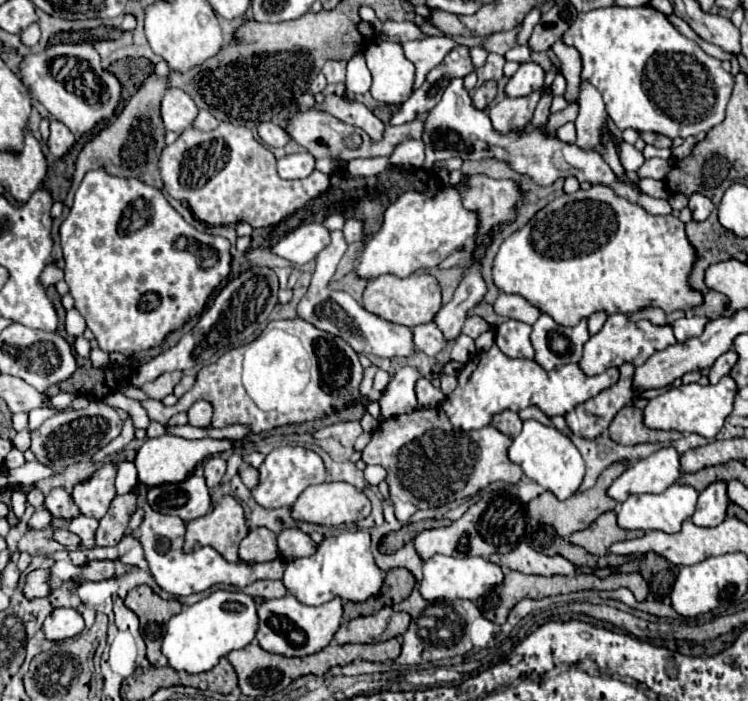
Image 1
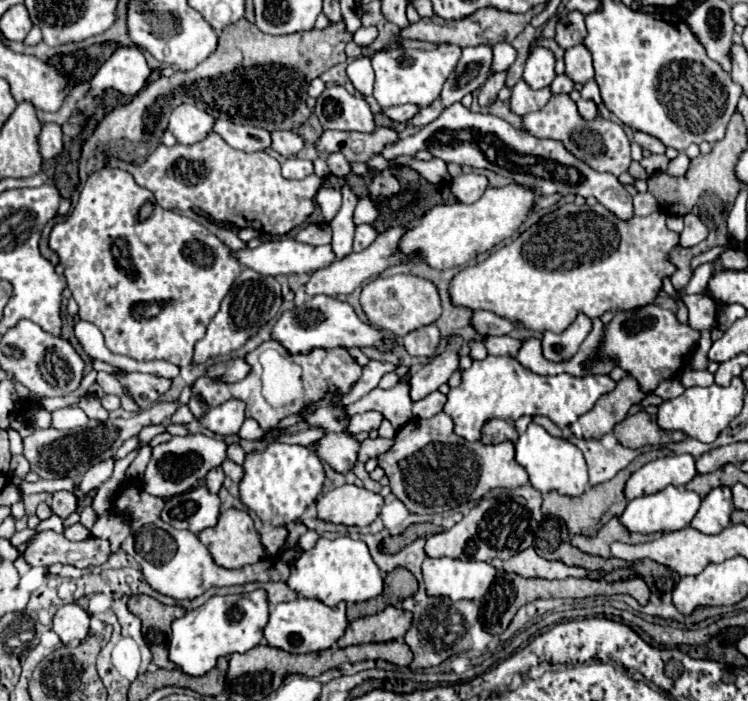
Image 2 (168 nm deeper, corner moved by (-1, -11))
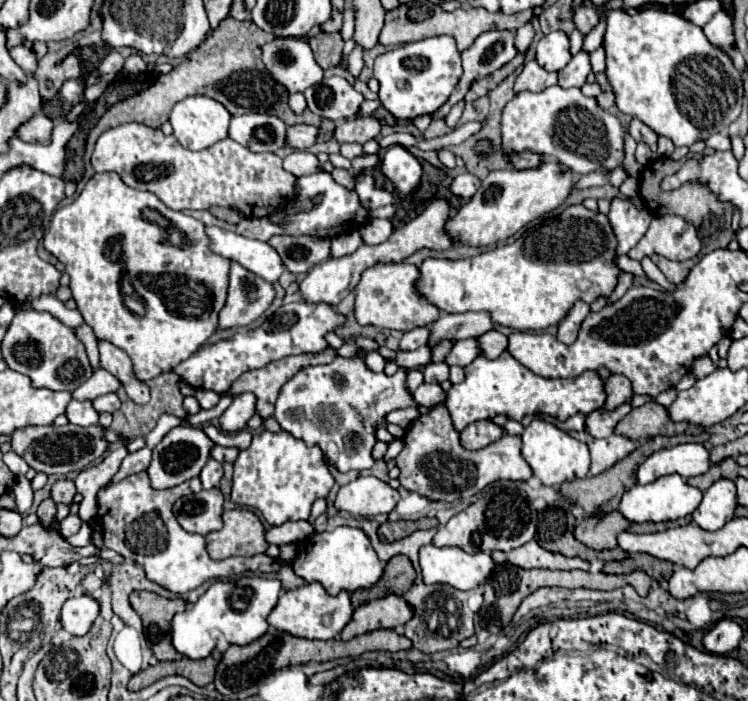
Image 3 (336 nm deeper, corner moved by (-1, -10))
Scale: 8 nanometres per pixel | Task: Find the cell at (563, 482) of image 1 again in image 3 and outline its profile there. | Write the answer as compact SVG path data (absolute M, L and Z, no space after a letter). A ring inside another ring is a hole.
M534 419L522 433L522 457L528 461L532 467L534 475L548 487L562 485L564 481L580 479L588 475L590 469L590 453L586 443L580 443L578 439L570 437L566 431L558 429L556 425L544 421L544 419Z

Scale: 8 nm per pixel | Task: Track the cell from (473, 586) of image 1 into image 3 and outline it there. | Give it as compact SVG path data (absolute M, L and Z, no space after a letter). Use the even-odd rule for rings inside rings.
M424 545L420 549L420 569L424 583L448 583L456 589L474 589L488 571L492 571L492 557L484 551L466 553L460 547Z

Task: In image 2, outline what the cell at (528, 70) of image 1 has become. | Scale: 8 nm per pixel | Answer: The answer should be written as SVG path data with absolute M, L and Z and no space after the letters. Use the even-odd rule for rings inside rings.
M536 48L532 52L532 56L526 60L526 66L524 66L524 74L522 74L522 80L532 88L532 90L540 90L540 88L546 88L550 86L550 82L554 80L554 56L550 50L546 48Z

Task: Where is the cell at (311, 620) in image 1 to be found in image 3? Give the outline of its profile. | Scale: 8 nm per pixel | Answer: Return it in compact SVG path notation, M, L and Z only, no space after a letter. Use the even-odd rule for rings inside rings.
M306 583L298 589L280 593L278 605L268 617L268 623L278 631L288 631L290 635L300 635L306 639L334 639L352 619L352 613L354 609L348 591L340 591L332 597L320 583Z

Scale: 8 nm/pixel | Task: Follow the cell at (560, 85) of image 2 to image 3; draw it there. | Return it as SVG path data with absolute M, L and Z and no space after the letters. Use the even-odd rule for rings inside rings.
M580 51L572 57L572 61L558 71L560 87L582 87L586 83L588 73L592 71L590 67L590 55L586 51Z

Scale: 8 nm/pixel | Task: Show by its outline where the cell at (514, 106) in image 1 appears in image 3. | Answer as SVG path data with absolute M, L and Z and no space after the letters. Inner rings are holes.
M528 61L522 69L522 73L516 77L514 91L516 93L520 93L520 91L542 91L544 87L550 87L556 83L558 83L558 73L546 71L536 61Z

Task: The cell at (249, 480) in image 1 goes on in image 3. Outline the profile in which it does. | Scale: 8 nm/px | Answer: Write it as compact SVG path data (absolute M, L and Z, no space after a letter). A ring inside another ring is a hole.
M214 445L212 449L210 449L210 457L212 459L216 459L216 461L220 461L220 463L224 463L224 461L234 461L236 457L238 457L238 449L236 447L220 447L220 445Z

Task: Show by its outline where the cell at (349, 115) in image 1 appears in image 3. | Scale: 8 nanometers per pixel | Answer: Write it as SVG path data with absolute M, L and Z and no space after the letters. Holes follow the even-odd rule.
M326 77L322 83L312 85L304 91L308 109L320 117L342 121L354 117L364 97L342 77Z

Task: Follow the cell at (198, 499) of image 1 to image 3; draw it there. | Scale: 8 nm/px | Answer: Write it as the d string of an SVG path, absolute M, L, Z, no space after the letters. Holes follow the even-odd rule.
M208 489L186 495L174 503L174 515L178 523L198 535L218 531L222 527L222 493L220 489Z

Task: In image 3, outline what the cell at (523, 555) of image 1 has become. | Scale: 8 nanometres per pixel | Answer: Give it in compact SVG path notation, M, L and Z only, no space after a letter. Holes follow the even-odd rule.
M528 541L526 545L512 551L494 551L491 554L496 564L511 563L524 569L582 569L590 571L590 563L580 557L564 557L560 553L552 553L542 549L536 541Z

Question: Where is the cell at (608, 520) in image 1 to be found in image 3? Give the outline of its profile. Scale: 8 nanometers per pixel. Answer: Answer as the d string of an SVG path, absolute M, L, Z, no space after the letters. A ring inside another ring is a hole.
M620 511L606 513L600 519L596 519L596 515L584 517L576 525L576 539L582 541L586 547L596 549L596 551L612 549L618 545L616 537L622 531L628 531L628 525L638 525L638 523L630 523Z

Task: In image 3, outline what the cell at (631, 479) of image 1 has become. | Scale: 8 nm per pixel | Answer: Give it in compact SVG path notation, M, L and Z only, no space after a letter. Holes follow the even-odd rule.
M682 443L652 453L638 469L638 483L652 483L660 475L678 473L684 479L710 469L710 451L702 443Z

